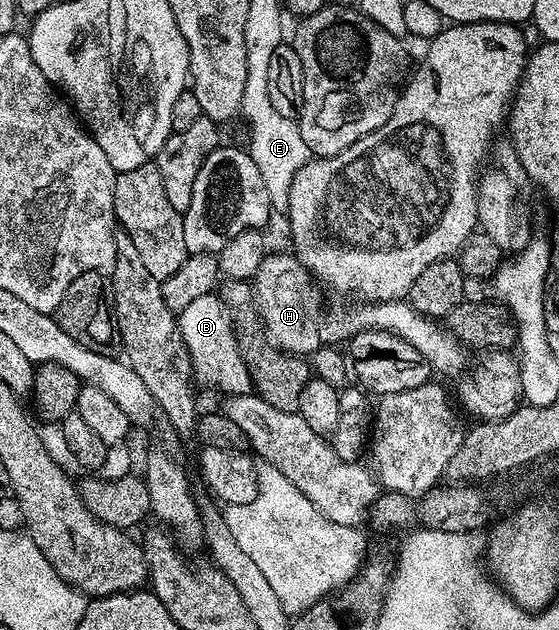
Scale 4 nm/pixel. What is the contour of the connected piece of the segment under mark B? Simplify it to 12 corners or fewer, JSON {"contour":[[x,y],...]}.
{"contour":[[219,294],[197,297],[178,326],[199,386],[253,394]]}

